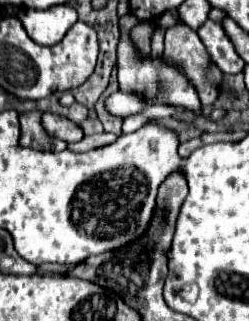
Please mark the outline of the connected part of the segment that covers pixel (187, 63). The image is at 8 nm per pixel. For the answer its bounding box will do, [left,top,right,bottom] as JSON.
[164,24,222,106]

